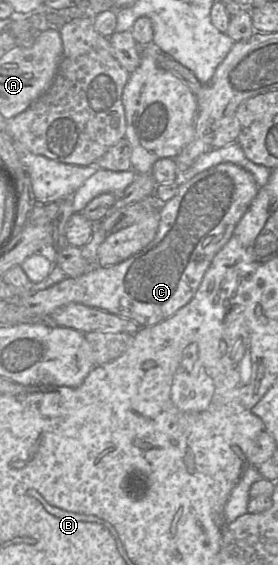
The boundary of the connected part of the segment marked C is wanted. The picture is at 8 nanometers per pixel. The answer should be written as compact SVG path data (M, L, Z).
M228 162L179 183L177 194L161 205L155 238L141 251L116 265L92 267L79 277L67 277L45 289L35 286L35 291L29 297L16 300L18 305L30 315L51 316L55 310L69 303L80 303L131 319L140 327L153 326L174 315L194 297L215 255L229 241L259 191L251 173Z

